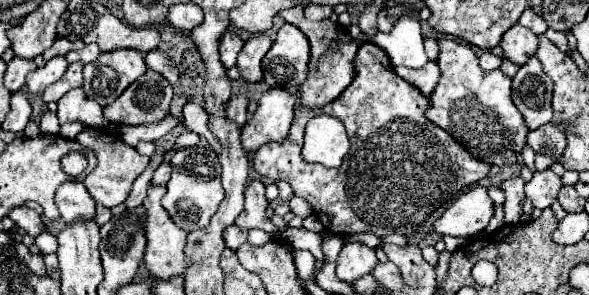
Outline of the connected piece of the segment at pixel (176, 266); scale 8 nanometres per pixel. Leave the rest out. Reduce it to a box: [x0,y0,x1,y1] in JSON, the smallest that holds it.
[142,186,186,278]

